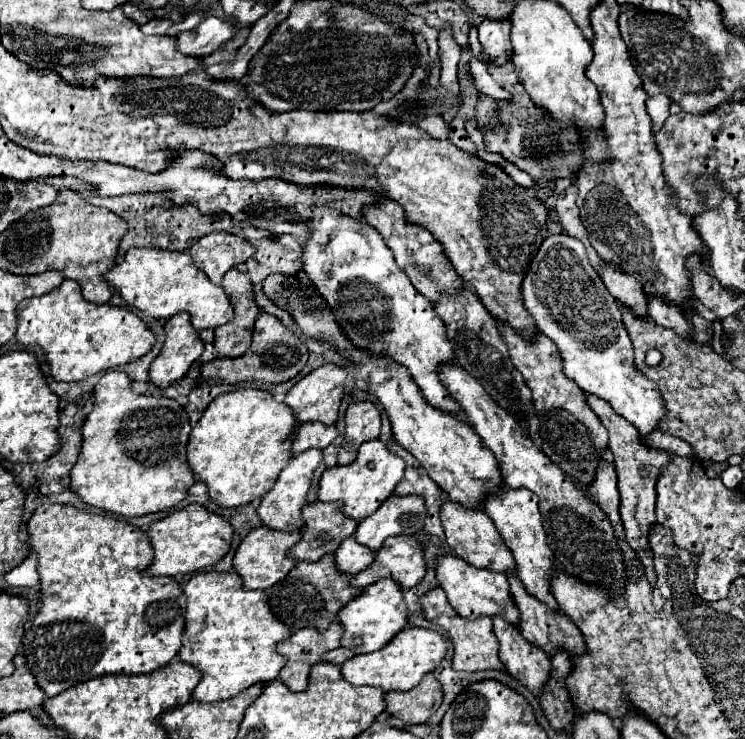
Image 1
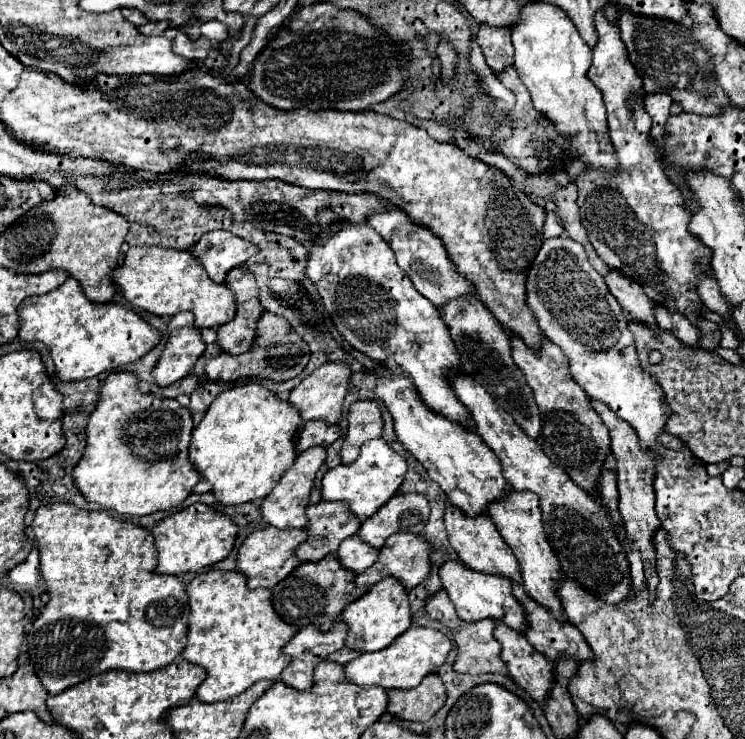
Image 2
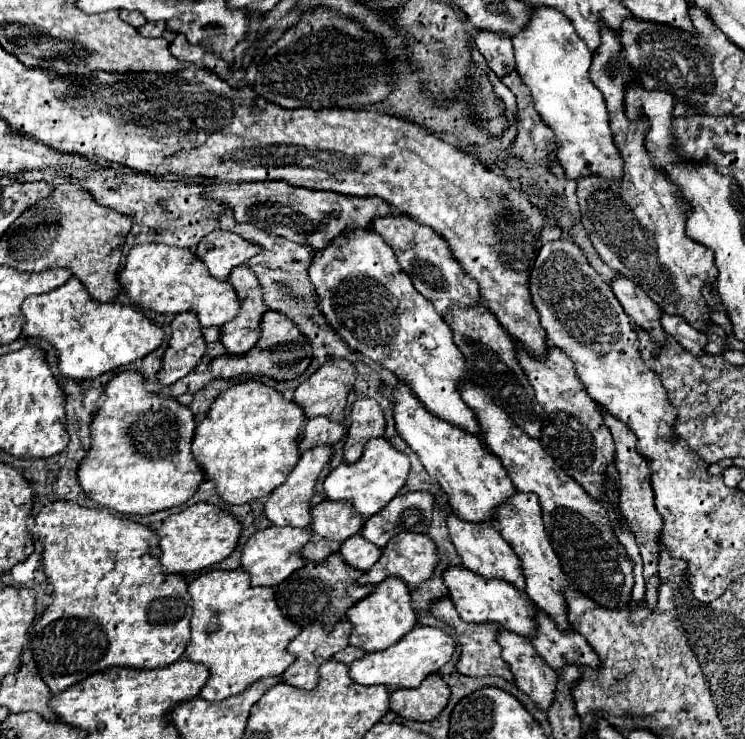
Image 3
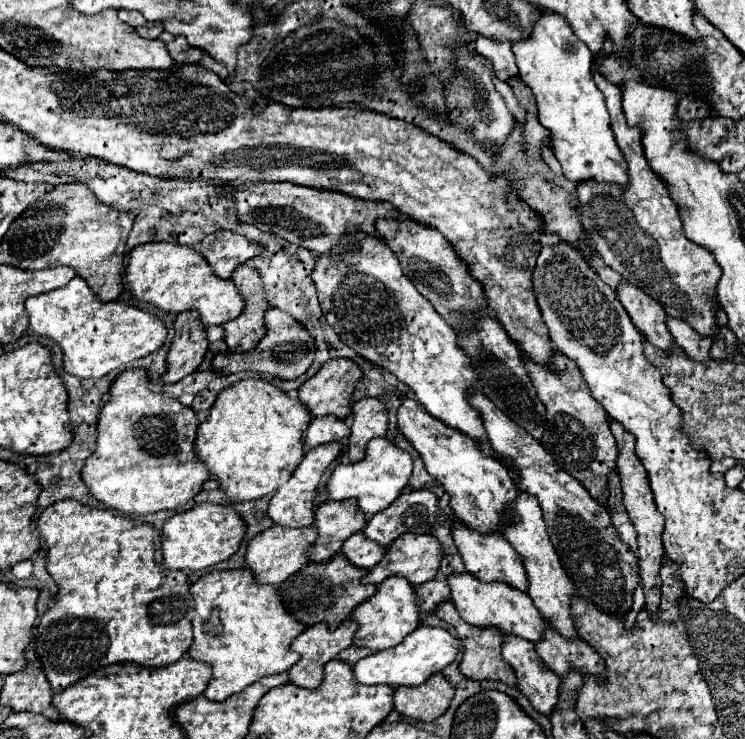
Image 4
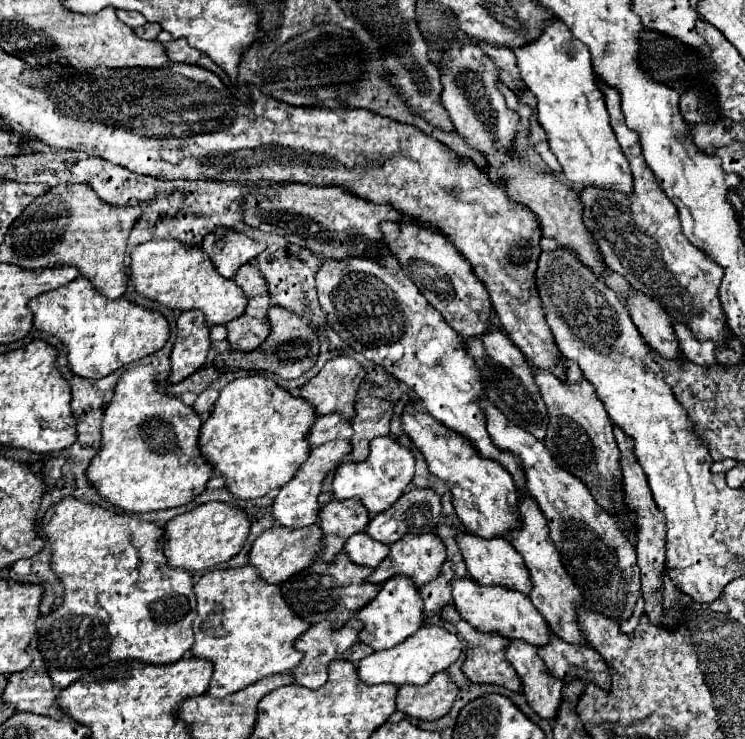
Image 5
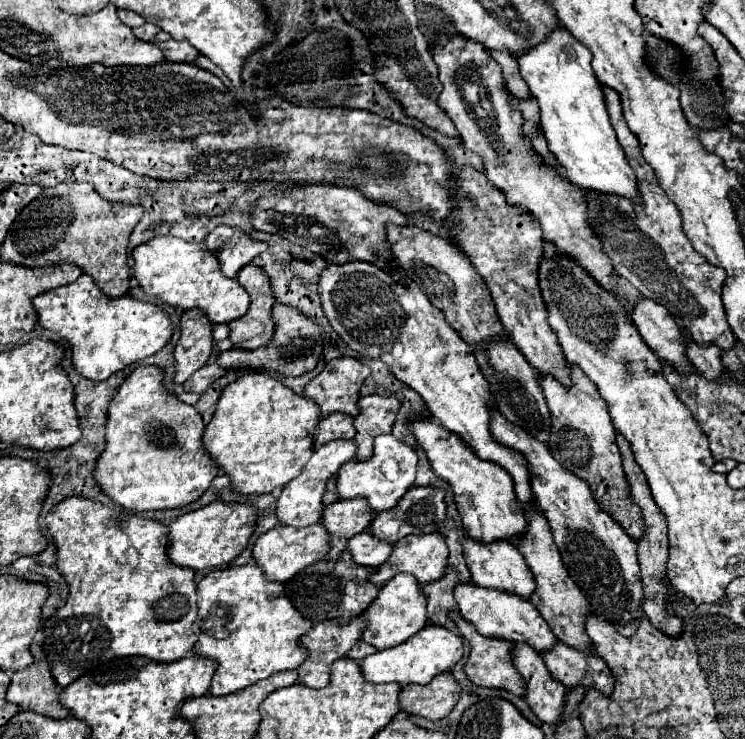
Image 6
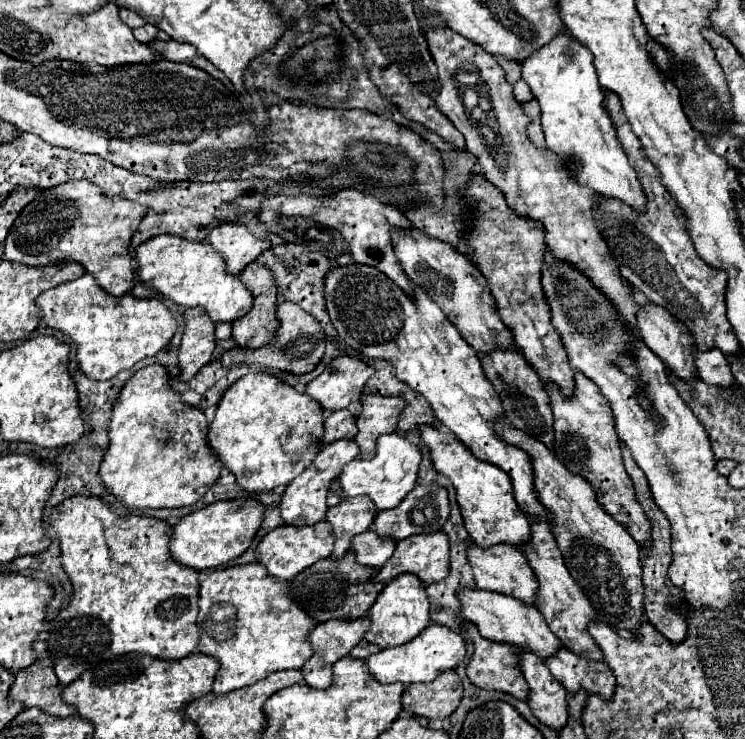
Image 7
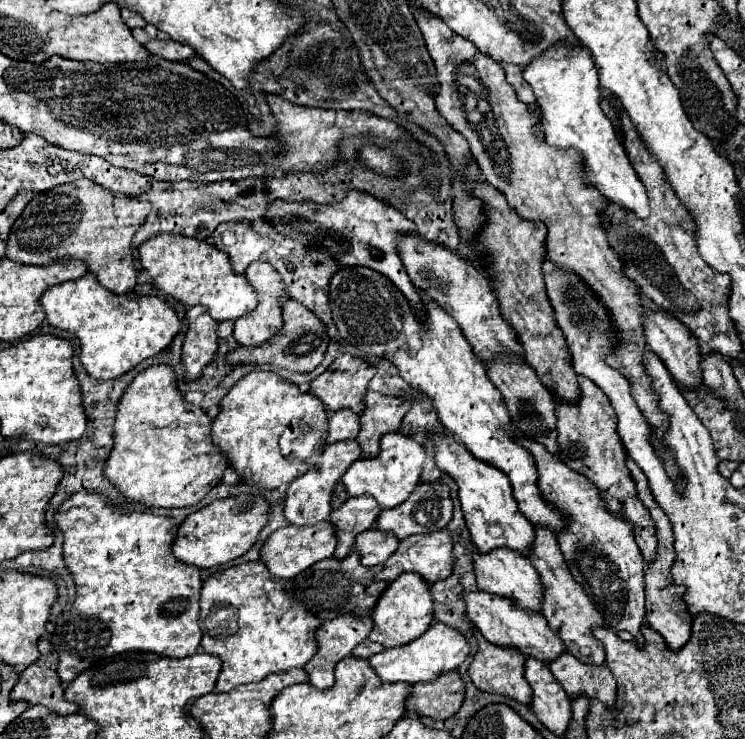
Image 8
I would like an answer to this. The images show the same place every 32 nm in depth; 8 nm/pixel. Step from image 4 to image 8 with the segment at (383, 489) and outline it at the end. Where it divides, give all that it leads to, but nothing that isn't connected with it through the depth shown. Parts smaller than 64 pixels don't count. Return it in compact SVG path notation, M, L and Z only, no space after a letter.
M400 432L384 434L380 438L380 454L376 458L366 460L360 458L354 464L350 464L342 476L342 484L348 496L370 494L378 502L378 506L386 510L402 504L412 494L412 490L420 480L422 464L424 464L424 448L418 442L410 440Z

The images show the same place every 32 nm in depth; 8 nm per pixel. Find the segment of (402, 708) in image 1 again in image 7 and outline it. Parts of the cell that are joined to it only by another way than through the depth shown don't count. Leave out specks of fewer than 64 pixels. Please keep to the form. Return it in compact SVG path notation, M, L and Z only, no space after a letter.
M448 670L428 684L406 686L402 694L402 708L414 716L442 720L456 710L460 698L462 698L462 682L454 674L454 670Z

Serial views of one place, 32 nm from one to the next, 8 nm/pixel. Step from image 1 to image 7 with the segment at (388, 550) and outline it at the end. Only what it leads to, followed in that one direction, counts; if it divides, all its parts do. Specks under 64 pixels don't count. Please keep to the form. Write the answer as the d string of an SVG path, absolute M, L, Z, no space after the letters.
M432 532L432 534L414 534L396 544L394 554L388 558L388 562L380 568L376 576L372 576L372 582L388 582L396 578L398 574L410 572L420 578L422 584L432 584L436 580L442 580L448 574L448 564L450 564L450 544L448 536L444 532Z

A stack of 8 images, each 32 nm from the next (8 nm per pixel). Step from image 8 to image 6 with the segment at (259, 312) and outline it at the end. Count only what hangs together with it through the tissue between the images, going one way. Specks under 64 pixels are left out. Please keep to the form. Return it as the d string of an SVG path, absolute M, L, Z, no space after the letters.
M246 264L236 280L244 286L244 290L250 294L250 308L248 312L238 318L232 320L228 324L230 328L230 342L234 348L240 350L254 350L260 348L262 344L266 344L272 336L272 318L270 318L270 310L272 310L272 290L268 284L268 276L264 276L260 266L254 264Z

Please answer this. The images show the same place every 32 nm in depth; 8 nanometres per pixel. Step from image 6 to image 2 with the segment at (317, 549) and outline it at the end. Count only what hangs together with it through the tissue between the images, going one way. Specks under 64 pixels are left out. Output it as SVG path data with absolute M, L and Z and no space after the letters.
M272 526L248 534L236 558L236 568L238 572L244 572L248 588L272 588L280 580L284 580L300 564L294 556L294 550L304 540L304 536L306 536L304 530L278 530Z

